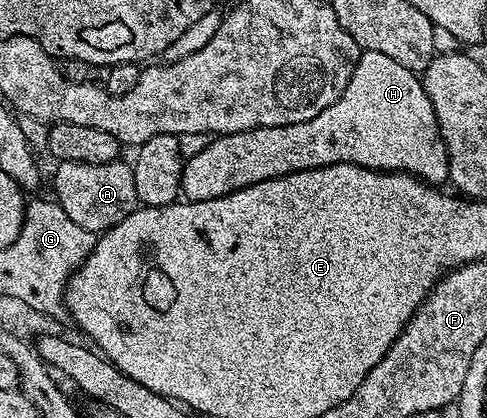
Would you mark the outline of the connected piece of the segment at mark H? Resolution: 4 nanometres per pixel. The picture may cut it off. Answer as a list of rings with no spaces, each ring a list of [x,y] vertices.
[[[364,51],[355,64],[355,72],[351,72],[351,80],[347,80],[347,88],[343,88],[343,96],[335,100],[331,108],[323,108],[319,116],[311,116],[311,120],[303,120],[299,124],[264,126],[222,134],[208,144],[203,152],[186,157],[180,193],[191,202],[215,200],[263,180],[340,162],[365,166],[369,170],[404,172],[430,184],[441,184],[441,181],[444,183],[448,179],[449,153],[441,139],[435,108],[427,96],[422,79],[414,71],[403,68],[403,64],[391,60],[391,56],[383,56],[383,52]]]

